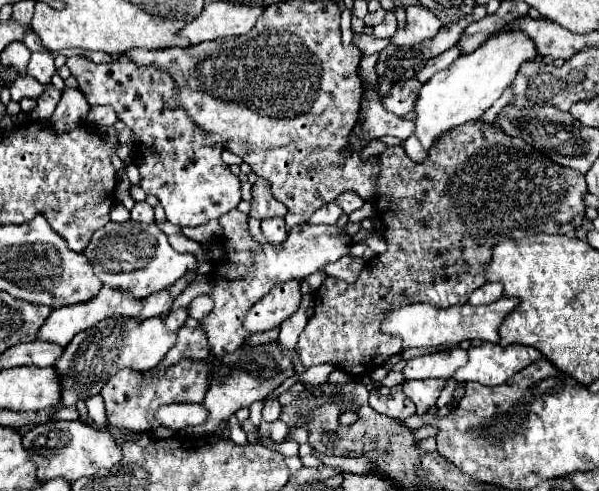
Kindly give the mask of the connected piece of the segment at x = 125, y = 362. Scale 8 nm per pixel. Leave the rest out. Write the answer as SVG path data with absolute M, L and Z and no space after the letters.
M107 318L99 322L97 326L77 334L53 364L61 384L61 404L75 408L79 400L99 394L107 380L121 368L131 368L137 372L151 370L161 362L173 344L175 334L169 334L159 318L149 318L141 324L137 324L133 318Z

